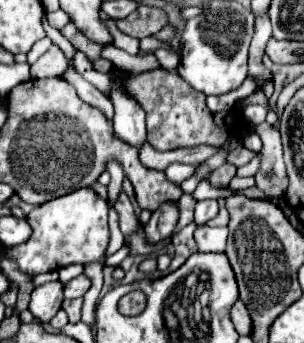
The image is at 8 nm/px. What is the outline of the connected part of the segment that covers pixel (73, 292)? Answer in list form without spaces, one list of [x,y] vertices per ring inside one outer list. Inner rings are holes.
[[[80,274],[80,276],[76,276],[76,278],[72,278],[70,282],[64,284],[64,296],[66,298],[82,298],[88,288],[90,288],[88,276]]]

